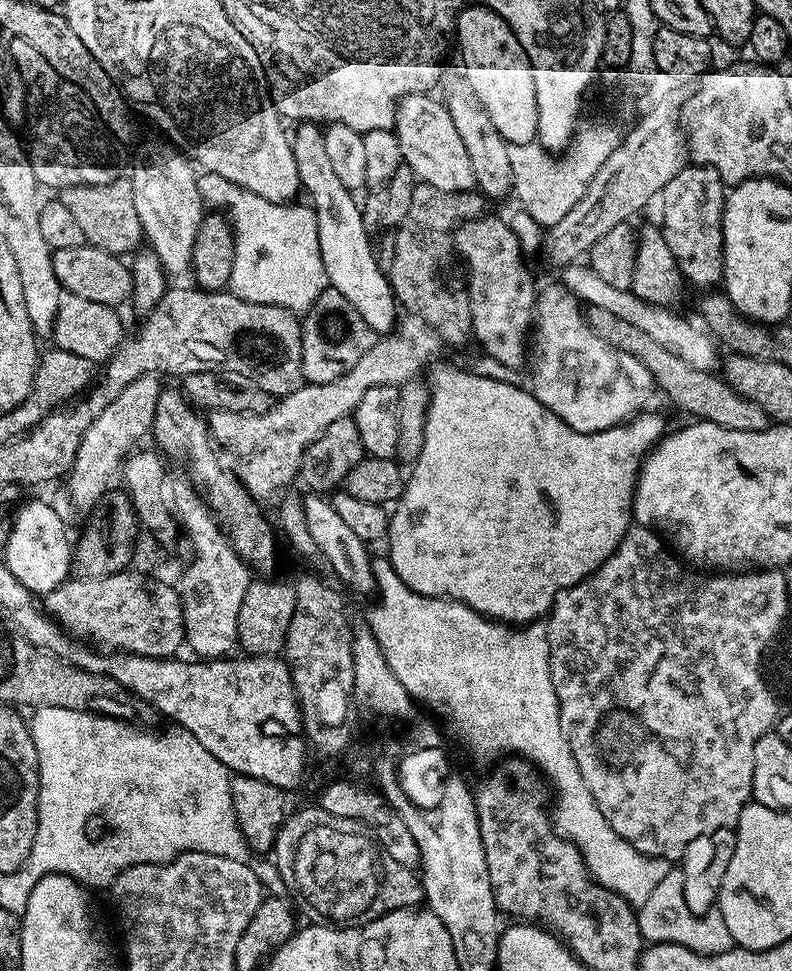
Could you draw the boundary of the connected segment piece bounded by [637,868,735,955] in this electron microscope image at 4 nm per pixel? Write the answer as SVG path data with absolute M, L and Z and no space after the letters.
M670 868L658 887L653 891L640 909L637 909L639 932L645 943L676 944L686 946L704 955L728 952L735 943L728 930L724 916L718 908L704 915L696 916L686 905L685 876L683 869Z

